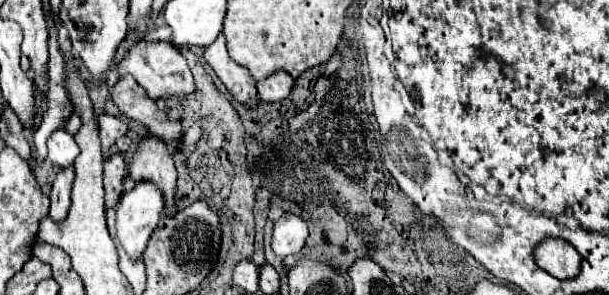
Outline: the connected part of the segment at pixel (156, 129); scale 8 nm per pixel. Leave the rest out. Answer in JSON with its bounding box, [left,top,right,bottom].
[110,75,184,143]

